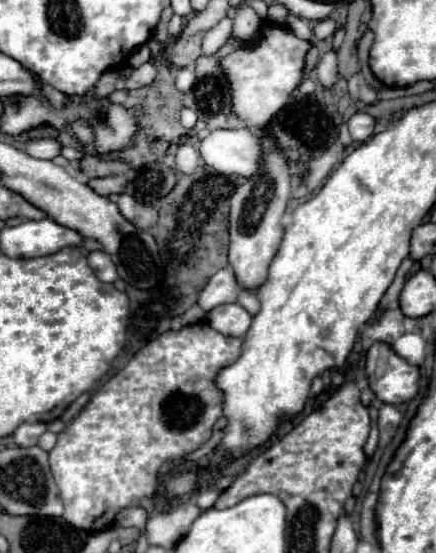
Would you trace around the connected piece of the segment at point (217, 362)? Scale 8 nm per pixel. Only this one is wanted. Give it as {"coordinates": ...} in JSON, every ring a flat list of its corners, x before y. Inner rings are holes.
{"coordinates":[[199,321,195,325,189,325,189,327,183,327,181,331,167,331,163,335,159,335,157,339,149,341,127,365,125,369,121,369,115,377,111,377,105,385,101,385,101,389,95,391,95,395,91,397,91,401,87,403,87,409,83,407,81,413,75,417,75,421,57,435,57,445,49,451,49,465,51,465,51,473,57,481,57,487,61,491,61,499,63,499,63,505,65,505,65,513,63,513,63,519,77,527,77,529,83,529,83,531,103,531,105,527,111,527,113,525,113,517,117,511,121,511,123,507,133,507,133,505,139,505,139,499,143,497,153,497,155,491,157,491,157,469,167,461,167,459,175,459,175,457,181,457,185,453,191,453,195,451,197,447,201,447,209,437,211,437,211,431,213,431,213,425,215,421,221,417,221,391,213,385,213,377,217,375,217,371,225,365,231,365,241,353,241,339,233,339,233,337,225,337,221,333,217,333,209,323,205,321]]}

